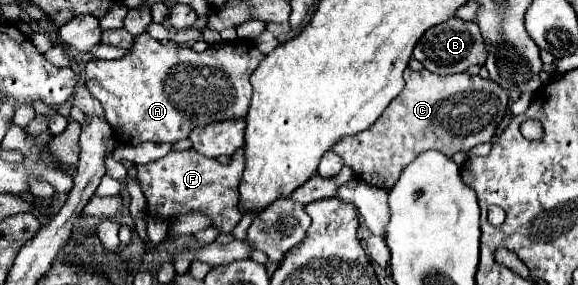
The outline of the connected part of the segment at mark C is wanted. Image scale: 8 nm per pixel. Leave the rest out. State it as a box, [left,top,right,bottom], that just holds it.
[332,69,508,191]

